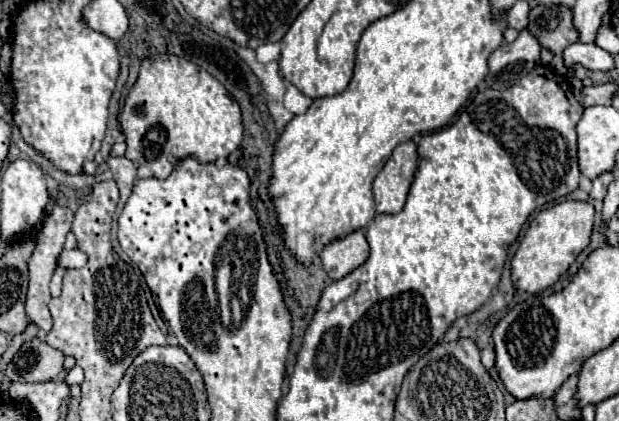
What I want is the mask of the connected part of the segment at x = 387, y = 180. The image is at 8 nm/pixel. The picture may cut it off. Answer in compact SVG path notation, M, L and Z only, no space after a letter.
M413 142L399 144L383 170L373 182L373 196L377 214L397 214L401 212L413 174L417 168L417 148Z

